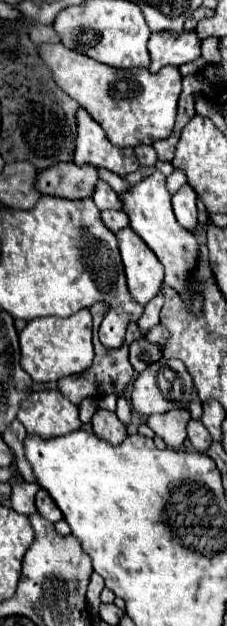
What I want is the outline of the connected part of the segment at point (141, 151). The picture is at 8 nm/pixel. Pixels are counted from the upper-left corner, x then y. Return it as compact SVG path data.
M137 146L135 156L141 166L155 166L155 162L157 162L157 154L155 154L153 146Z

